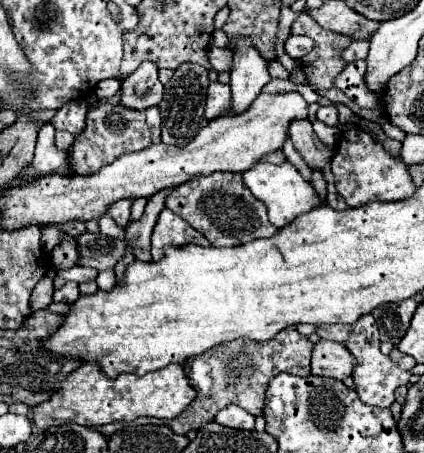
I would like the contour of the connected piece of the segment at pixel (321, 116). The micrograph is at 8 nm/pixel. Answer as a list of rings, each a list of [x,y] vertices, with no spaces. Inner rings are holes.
[[[334,103],[320,107],[318,113],[316,113],[316,117],[318,117],[318,121],[322,121],[326,125],[332,125],[332,127],[338,125],[338,109],[336,109]]]

